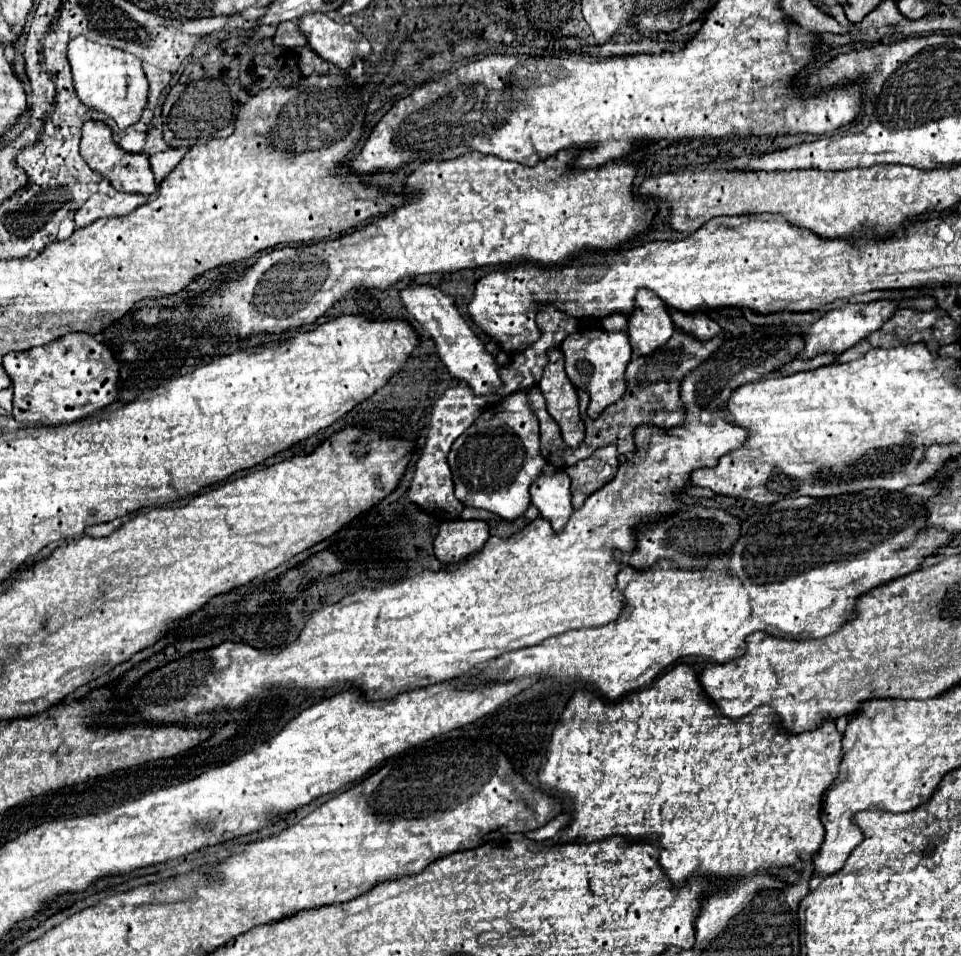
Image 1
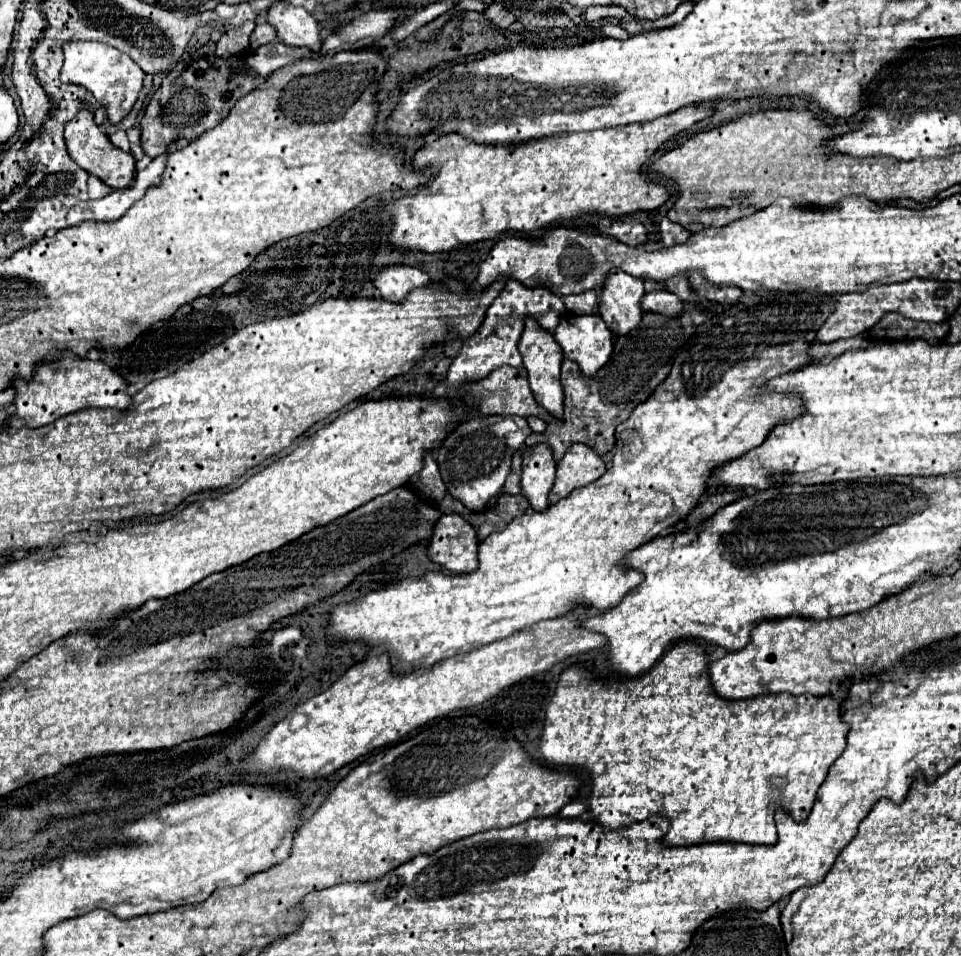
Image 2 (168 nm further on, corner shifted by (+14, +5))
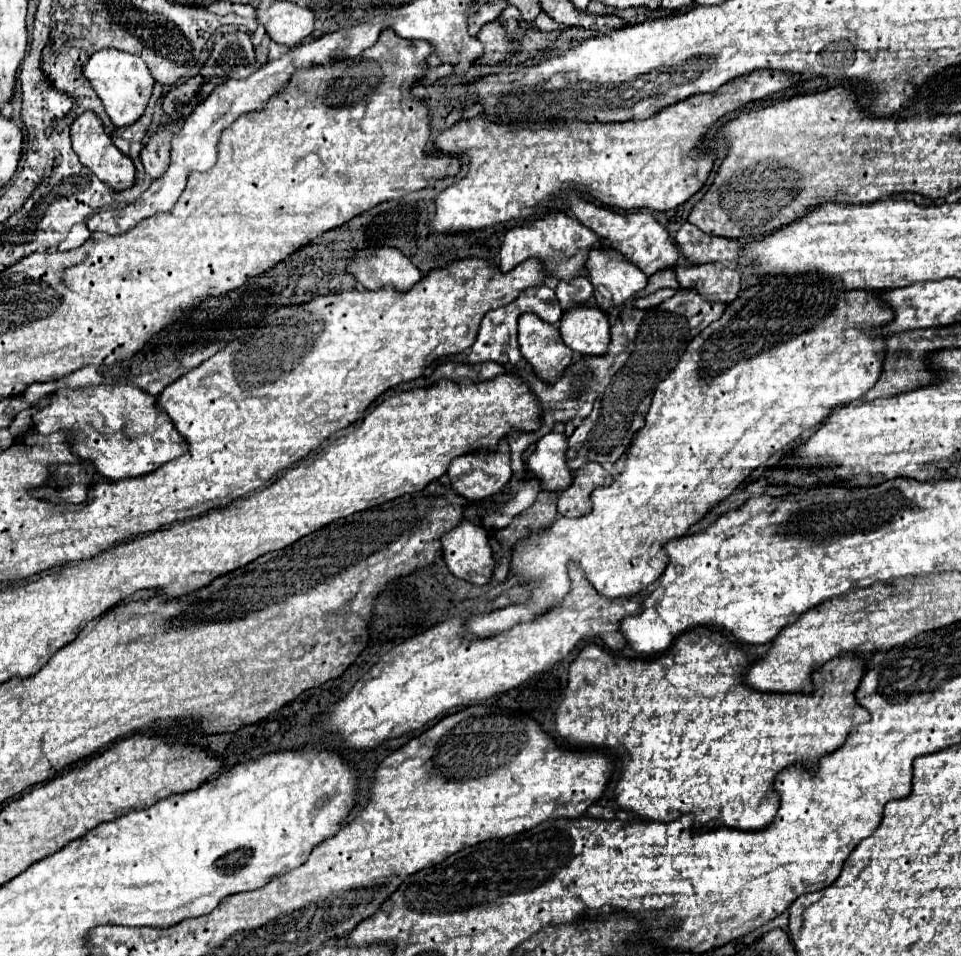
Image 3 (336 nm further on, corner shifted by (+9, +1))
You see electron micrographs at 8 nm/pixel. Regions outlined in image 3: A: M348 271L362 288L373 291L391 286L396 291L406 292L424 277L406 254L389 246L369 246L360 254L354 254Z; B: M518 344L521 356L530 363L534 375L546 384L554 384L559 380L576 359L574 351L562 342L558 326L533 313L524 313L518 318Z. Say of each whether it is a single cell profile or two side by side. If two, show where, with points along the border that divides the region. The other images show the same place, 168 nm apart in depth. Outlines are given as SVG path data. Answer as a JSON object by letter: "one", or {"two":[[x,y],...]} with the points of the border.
{"A":"one","B":"one"}

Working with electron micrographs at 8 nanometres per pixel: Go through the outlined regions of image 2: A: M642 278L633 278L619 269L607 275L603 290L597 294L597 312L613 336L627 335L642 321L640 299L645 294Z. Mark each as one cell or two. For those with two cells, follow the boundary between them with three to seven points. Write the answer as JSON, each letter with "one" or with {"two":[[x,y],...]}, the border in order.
{"A":"one"}

